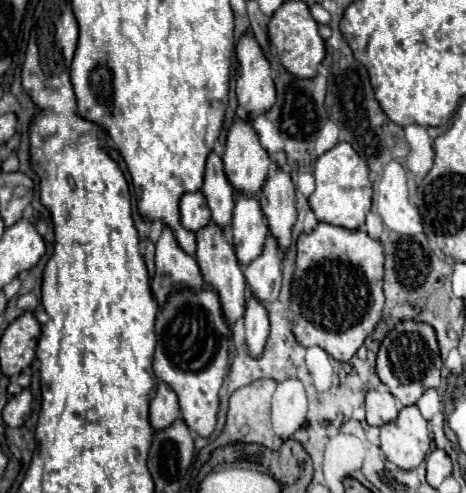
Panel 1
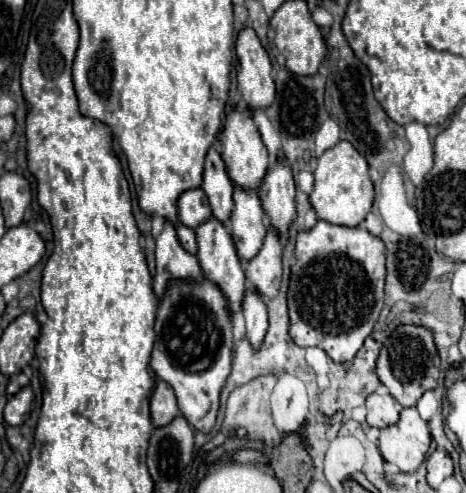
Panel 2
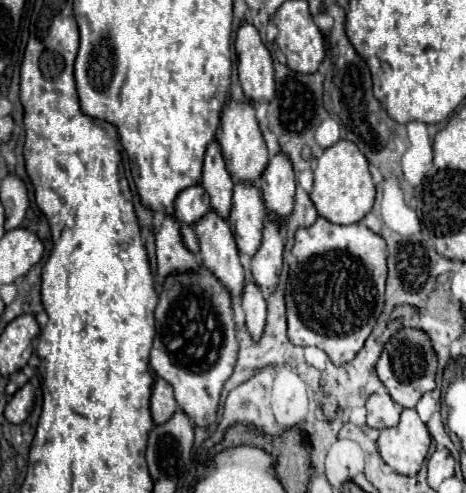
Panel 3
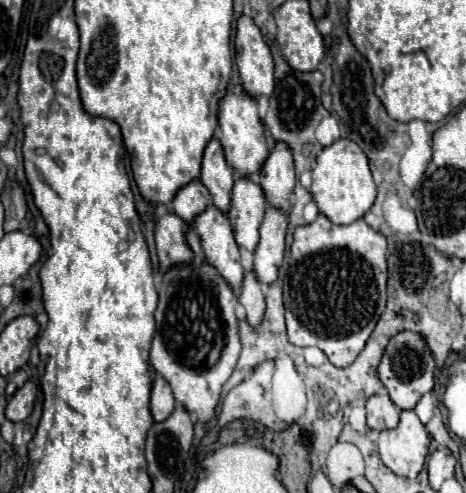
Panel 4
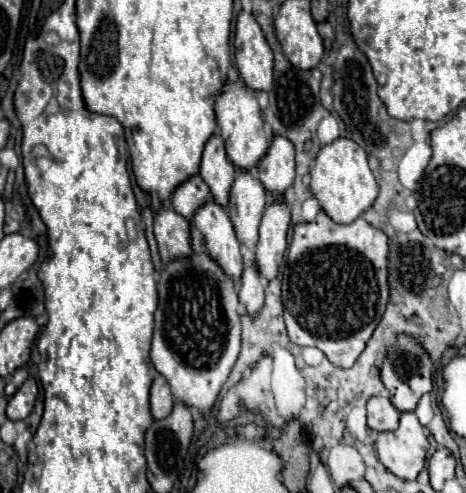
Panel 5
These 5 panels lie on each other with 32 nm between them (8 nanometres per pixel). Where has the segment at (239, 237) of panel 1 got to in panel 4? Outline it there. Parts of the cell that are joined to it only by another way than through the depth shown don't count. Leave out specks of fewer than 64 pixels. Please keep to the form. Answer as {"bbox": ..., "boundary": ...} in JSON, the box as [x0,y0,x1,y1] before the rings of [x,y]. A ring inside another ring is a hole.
{"bbox":[228,178,268,252],"boundary":[[[238,178],[234,182],[228,220],[232,224],[238,246],[246,248],[248,252],[254,252],[258,246],[258,228],[262,224],[266,206],[268,204],[264,204],[264,192],[260,192],[258,184],[248,178]]]}

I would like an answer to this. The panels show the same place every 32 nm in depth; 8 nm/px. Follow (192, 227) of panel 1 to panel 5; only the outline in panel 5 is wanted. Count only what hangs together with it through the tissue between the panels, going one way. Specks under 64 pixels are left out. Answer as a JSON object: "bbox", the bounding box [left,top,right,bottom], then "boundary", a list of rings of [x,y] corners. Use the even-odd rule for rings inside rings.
{"bbox":[172,176,212,220],"boundary":[[[192,176],[190,180],[186,180],[184,184],[180,184],[176,188],[176,192],[172,194],[172,210],[176,210],[178,214],[182,214],[184,218],[192,220],[192,216],[196,214],[196,210],[206,204],[212,198],[208,186],[204,184],[204,180],[200,176]]]}

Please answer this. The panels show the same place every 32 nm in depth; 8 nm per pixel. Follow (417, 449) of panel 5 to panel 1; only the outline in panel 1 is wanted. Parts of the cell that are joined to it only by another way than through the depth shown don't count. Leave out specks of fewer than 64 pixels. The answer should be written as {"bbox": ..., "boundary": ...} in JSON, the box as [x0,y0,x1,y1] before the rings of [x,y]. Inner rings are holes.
{"bbox":[380,406,430,470],"boundary":[[[406,406],[398,418],[380,428],[380,448],[396,466],[412,470],[428,454],[430,436],[428,422],[422,418],[418,406]]]}

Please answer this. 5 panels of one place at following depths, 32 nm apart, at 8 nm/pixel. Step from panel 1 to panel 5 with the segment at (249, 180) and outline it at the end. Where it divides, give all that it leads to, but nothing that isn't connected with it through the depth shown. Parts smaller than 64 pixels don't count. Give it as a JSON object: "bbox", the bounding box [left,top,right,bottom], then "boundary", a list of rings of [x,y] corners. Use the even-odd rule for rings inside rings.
{"bbox":[216,80,268,172],"boundary":[[[240,80],[224,84],[224,88],[216,100],[216,120],[218,120],[220,136],[224,138],[224,144],[226,144],[228,160],[238,170],[250,172],[252,168],[256,168],[268,150],[268,136],[264,132],[264,120],[260,114],[256,92],[248,92],[248,88],[244,88],[244,84],[240,84]]]}

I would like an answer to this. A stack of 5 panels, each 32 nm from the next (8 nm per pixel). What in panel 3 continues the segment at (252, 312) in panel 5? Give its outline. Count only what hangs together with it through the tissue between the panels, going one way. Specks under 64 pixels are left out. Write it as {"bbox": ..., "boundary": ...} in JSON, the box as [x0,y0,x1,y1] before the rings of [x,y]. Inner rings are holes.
{"bbox":[240,280,266,342],"boundary":[[[252,280],[246,282],[240,304],[246,314],[246,328],[252,336],[252,340],[256,342],[256,340],[260,340],[264,326],[266,326],[266,300],[264,300],[264,294],[260,292],[260,288],[256,288],[256,284],[252,284]]]}

